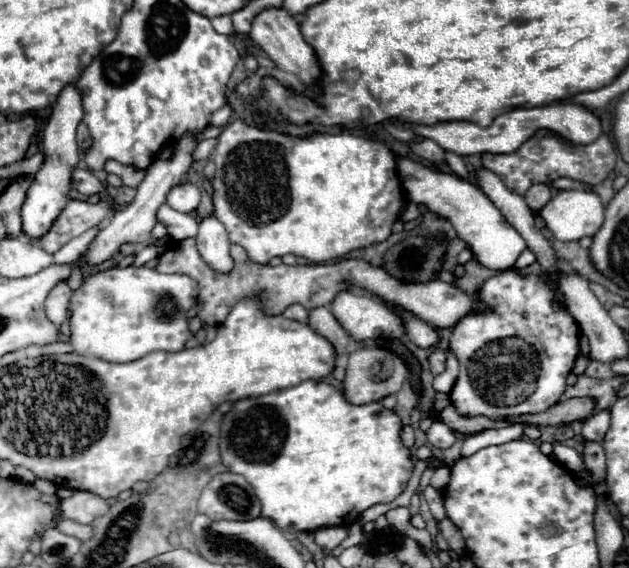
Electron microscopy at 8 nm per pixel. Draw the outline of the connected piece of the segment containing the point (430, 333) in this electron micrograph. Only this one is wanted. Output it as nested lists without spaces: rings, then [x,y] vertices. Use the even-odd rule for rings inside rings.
[[[398,310],[398,314],[404,320],[406,326],[406,336],[410,338],[410,342],[414,342],[420,348],[432,348],[438,344],[438,334],[436,328],[432,328],[428,322],[422,322],[420,318],[414,318],[412,314]]]

